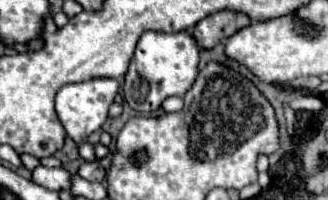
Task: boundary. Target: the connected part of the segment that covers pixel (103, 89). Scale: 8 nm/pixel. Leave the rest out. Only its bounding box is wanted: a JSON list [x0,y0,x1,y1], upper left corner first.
[56,79,118,147]

